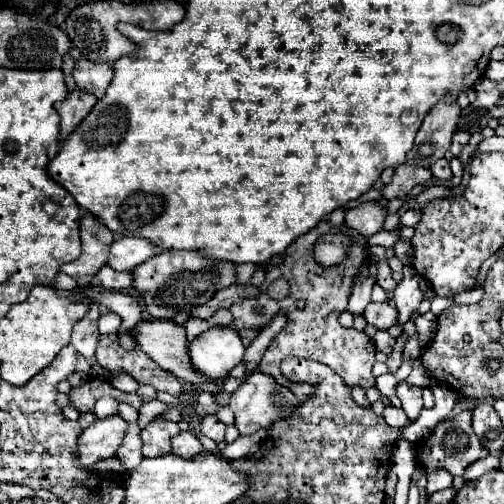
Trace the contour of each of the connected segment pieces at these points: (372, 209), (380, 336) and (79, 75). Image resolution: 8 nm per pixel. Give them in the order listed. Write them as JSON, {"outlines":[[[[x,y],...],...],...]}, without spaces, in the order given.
{"outlines":[[[[361,202],[355,208],[349,208],[345,214],[345,224],[365,238],[371,238],[375,232],[383,230],[383,222],[387,216],[387,206],[371,202]]],[[[377,332],[375,334],[375,346],[377,346],[377,350],[389,354],[393,350],[393,344],[395,344],[395,338],[391,338],[389,332]]],[[[79,58],[75,62],[75,72],[73,78],[79,88],[93,92],[97,98],[105,96],[107,86],[111,84],[113,72],[109,72],[109,64],[105,62],[91,62],[89,58]]]]}

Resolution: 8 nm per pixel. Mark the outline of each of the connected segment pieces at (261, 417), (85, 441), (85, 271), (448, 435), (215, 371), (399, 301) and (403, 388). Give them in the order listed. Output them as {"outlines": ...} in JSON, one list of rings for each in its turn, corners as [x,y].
{"outlines":[[[[255,372],[247,378],[247,382],[243,382],[239,386],[237,392],[231,394],[229,408],[235,414],[235,426],[237,426],[239,434],[249,436],[249,434],[255,434],[261,428],[269,428],[279,418],[287,418],[287,416],[295,414],[295,410],[299,410],[299,402],[293,396],[293,392],[289,392],[289,388],[279,386],[273,378],[269,378],[261,372]]],[[[111,416],[105,420],[95,420],[89,428],[79,434],[77,458],[83,466],[93,466],[95,462],[109,458],[117,452],[127,432],[127,422],[121,416]]],[[[93,214],[81,218],[81,256],[75,262],[63,264],[61,272],[75,278],[79,286],[91,284],[91,278],[107,264],[113,234],[95,220]]],[[[469,410],[457,414],[453,420],[439,422],[435,426],[433,434],[429,438],[421,440],[419,444],[415,444],[415,448],[417,448],[417,456],[421,456],[421,466],[425,468],[425,472],[445,468],[453,476],[463,476],[463,472],[469,464],[473,464],[475,460],[485,458],[489,454],[489,450],[479,442],[479,438],[475,436],[475,432],[471,428],[471,412]]],[[[211,328],[189,342],[189,358],[195,372],[209,380],[225,378],[243,360],[243,342],[233,328]]],[[[411,266],[403,268],[403,282],[397,284],[395,288],[395,308],[399,310],[399,317],[397,324],[401,327],[406,322],[411,320],[411,314],[419,308],[421,300],[423,300],[423,292],[419,288],[419,276],[415,274],[415,270]]],[[[399,384],[397,396],[401,400],[401,408],[407,412],[409,420],[415,422],[423,410],[423,398],[421,398],[421,388],[409,386],[409,384]]]]}

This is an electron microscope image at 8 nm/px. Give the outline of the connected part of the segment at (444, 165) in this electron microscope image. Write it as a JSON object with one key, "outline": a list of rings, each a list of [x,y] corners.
{"outline":[[[445,158],[437,160],[435,164],[431,164],[431,172],[433,172],[433,176],[435,176],[437,180],[443,180],[443,182],[453,178],[453,174],[451,174],[451,168],[449,168],[449,162],[447,162]]]}

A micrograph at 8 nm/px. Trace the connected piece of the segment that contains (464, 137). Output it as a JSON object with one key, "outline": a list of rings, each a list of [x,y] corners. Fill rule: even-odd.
{"outline":[[[457,130],[457,132],[453,134],[453,144],[451,144],[453,156],[457,156],[457,154],[461,152],[461,148],[463,148],[467,142],[469,142],[469,134],[463,132],[463,130]]]}

